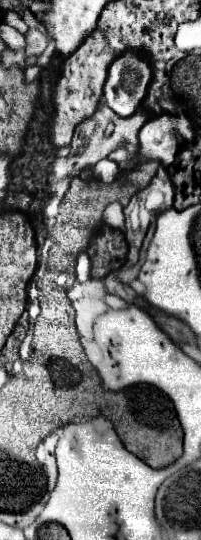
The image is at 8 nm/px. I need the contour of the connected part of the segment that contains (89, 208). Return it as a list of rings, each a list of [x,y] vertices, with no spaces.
[[[145,161],[145,163],[137,163],[135,167],[127,169],[127,171],[121,171],[117,175],[117,181],[113,183],[103,183],[99,179],[89,179],[89,181],[83,181],[81,177],[73,177],[71,181],[71,187],[67,189],[61,205],[59,205],[59,215],[57,215],[57,223],[51,231],[51,249],[49,249],[49,257],[47,257],[47,277],[49,279],[55,279],[57,283],[61,283],[65,289],[69,289],[77,279],[75,279],[75,259],[81,251],[87,249],[87,243],[93,235],[93,231],[97,229],[99,221],[101,221],[101,213],[103,209],[113,203],[113,201],[119,201],[121,205],[127,205],[129,199],[145,189],[151,179],[155,177],[159,169],[159,163],[157,161]]]

